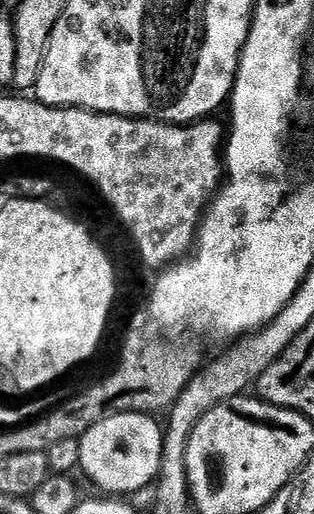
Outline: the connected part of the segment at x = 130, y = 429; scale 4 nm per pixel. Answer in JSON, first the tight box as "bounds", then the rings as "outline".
{"bounds":[79,412,164,497],"outline":[[[147,412],[111,415],[92,426],[80,439],[79,468],[103,494],[124,497],[151,486],[159,478],[164,431],[155,419]]]}

